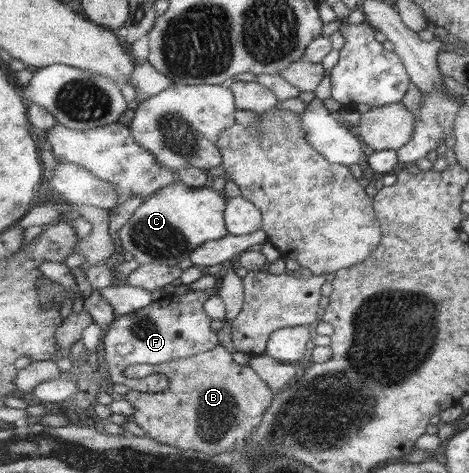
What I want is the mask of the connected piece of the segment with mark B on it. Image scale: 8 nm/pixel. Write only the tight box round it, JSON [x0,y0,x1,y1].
[124,345,276,455]

